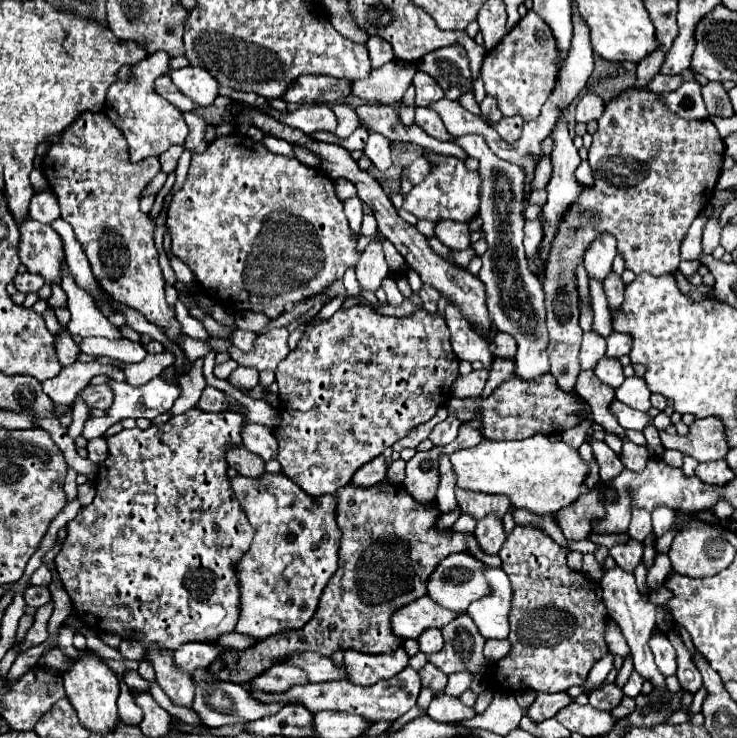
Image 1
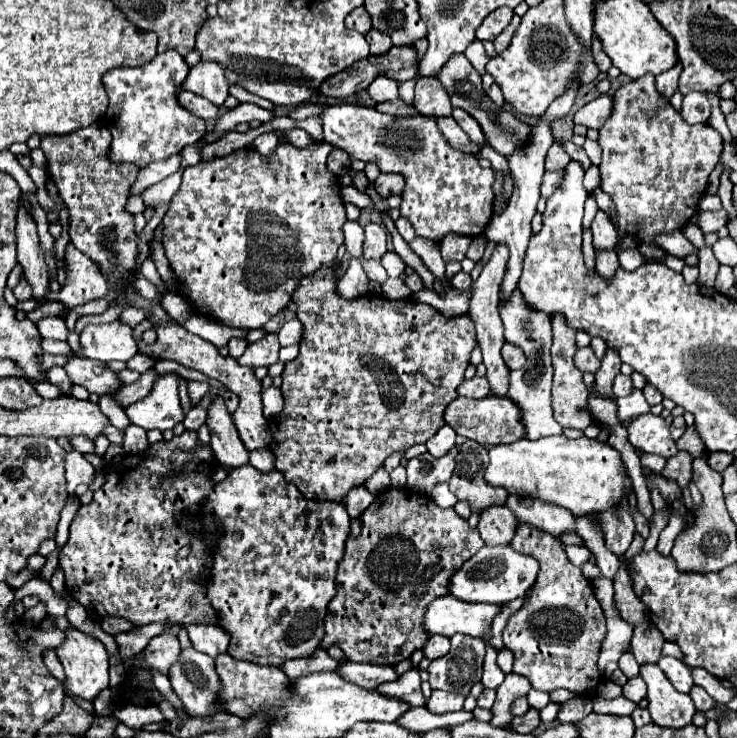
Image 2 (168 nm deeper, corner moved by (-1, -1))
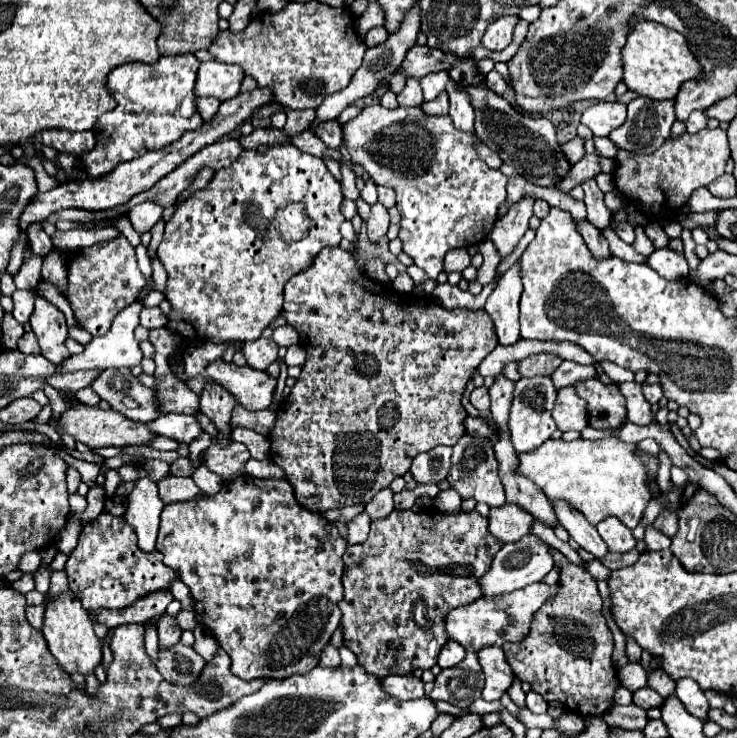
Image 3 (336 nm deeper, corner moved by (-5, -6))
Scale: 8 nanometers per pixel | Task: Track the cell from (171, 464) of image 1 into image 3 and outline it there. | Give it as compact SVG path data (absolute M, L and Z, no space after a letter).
M104 510L96 520L82 524L78 546L66 562L70 590L80 598L86 610L124 610L136 600L156 590L170 590L180 576L168 568L160 550L144 552L138 546L138 536L124 516L114 516Z

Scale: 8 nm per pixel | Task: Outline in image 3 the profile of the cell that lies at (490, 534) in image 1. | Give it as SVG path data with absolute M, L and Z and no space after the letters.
M504 504L500 508L490 510L488 530L496 540L506 544L506 542L516 542L522 536L530 534L532 522L534 518L522 508L516 508L514 504Z

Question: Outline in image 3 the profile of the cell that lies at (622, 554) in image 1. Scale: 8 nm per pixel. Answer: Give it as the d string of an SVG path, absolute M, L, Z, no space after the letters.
M616 516L604 518L596 528L598 528L602 540L634 540L632 530L628 530L628 528L622 524L622 520L618 520Z

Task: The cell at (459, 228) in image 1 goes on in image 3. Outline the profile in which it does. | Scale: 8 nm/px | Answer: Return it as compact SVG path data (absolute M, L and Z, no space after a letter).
M464 248L452 250L448 252L446 260L444 260L444 272L462 272L466 266L470 266L470 254Z

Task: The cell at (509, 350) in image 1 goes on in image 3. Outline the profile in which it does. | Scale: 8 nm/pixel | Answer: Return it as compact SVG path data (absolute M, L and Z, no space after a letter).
M534 354L518 362L518 372L524 378L532 378L536 374L552 374L560 366L560 358L554 354Z

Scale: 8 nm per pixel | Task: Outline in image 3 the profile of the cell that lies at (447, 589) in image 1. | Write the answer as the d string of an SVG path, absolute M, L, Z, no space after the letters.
M528 534L524 536L522 540L518 542L512 542L512 544L504 544L498 554L494 556L488 572L484 576L480 576L478 580L478 586L482 590L482 596L486 598L496 598L496 596L502 596L502 594L510 594L514 590L522 590L526 588L528 584L534 584L534 582L540 582L550 570L552 570L554 562L552 562L552 556L548 552L548 544L542 542L538 536L534 534Z

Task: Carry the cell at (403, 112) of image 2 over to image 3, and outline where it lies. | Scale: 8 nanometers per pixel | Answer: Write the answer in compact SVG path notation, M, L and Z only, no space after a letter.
M408 80L406 88L398 94L398 106L420 106L422 104L422 88L418 80Z

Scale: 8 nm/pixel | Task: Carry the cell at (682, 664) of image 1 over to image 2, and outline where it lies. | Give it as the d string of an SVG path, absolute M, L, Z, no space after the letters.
M694 685L694 687L692 687L690 697L692 697L694 705L696 705L696 711L700 711L700 713L710 711L710 709L714 709L714 707L716 707L714 699L712 699L712 697L702 689L702 687L698 687L698 685Z

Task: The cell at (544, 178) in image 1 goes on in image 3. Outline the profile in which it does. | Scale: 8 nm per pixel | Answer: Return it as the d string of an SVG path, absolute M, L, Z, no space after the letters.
M574 138L574 140L566 142L566 144L562 144L562 152L564 152L564 156L566 156L566 160L570 164L576 164L578 160L582 160L582 156L584 156L582 144L584 144L582 138Z

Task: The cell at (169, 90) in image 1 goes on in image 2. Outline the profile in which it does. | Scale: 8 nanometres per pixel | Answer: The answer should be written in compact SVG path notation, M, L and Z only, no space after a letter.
M182 91L178 95L178 101L184 109L188 109L190 113L202 117L202 119L214 119L216 113L218 113L218 107L214 103L210 103L208 99L196 95L196 93L190 93L190 91Z

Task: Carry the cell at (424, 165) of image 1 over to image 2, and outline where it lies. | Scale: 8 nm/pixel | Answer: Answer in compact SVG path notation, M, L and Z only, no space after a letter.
M392 173L392 175L378 175L378 179L374 181L374 189L378 195L382 197L390 197L390 195L400 195L404 189L404 179L400 179L400 175Z

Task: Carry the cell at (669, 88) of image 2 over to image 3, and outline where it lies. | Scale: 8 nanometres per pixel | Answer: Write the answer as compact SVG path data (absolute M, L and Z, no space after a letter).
M638 96L628 104L626 122L616 128L608 138L632 152L654 152L670 136L672 122L676 120L674 100L652 100Z

